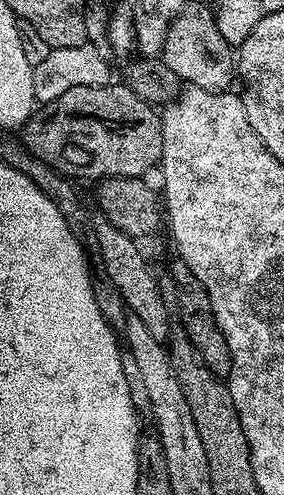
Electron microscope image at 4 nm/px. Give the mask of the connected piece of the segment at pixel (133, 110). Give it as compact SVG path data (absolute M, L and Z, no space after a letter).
M126 84L69 88L65 96L40 105L21 127L25 148L68 179L143 178L160 165L163 157L163 124L156 107Z

